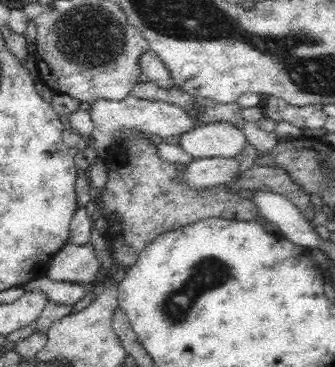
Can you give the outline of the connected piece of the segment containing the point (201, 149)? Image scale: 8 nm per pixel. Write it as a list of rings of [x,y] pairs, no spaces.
[[[228,122],[195,125],[179,137],[177,145],[193,158],[239,158],[247,140],[241,126]]]

